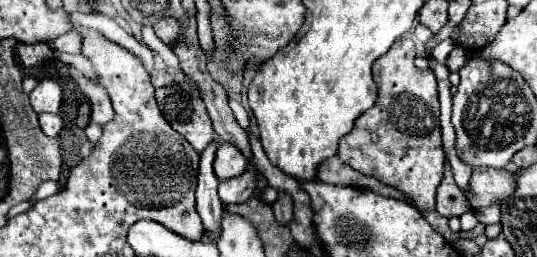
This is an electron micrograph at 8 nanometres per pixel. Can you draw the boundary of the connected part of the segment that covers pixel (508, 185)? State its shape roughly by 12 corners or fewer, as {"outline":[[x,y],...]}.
{"outline":[[510,168],[472,169],[464,192],[473,210],[516,192]]}

